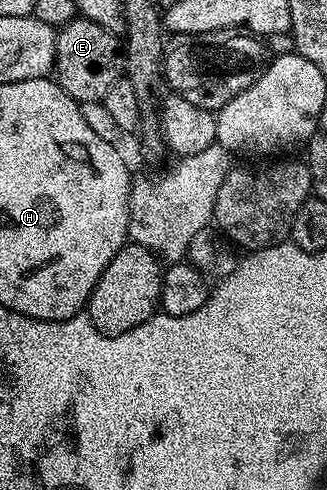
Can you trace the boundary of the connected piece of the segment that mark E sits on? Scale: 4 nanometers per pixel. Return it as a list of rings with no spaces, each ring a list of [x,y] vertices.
[[[83,17],[71,19],[57,30],[54,79],[77,103],[103,101],[110,85],[114,85],[114,81],[123,75],[124,52],[121,40],[114,33]]]

